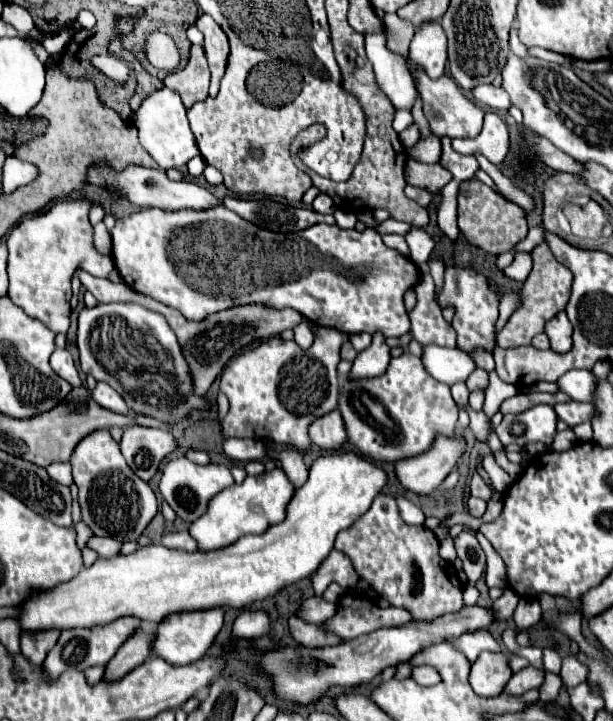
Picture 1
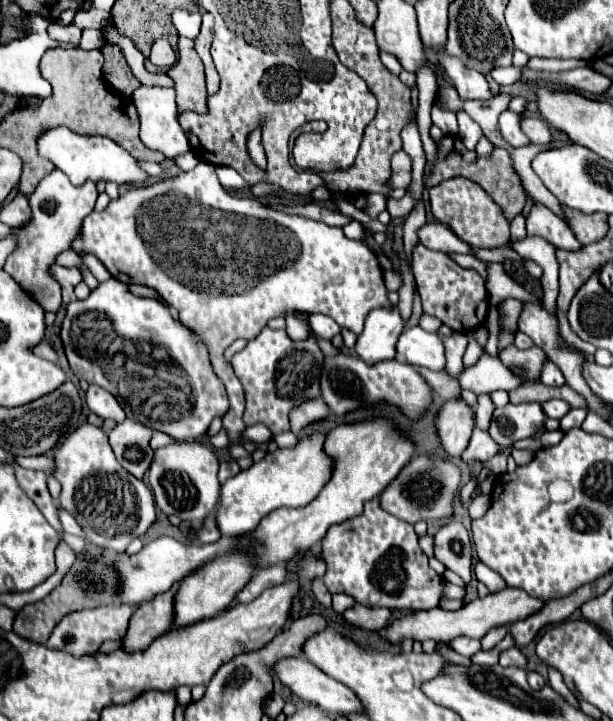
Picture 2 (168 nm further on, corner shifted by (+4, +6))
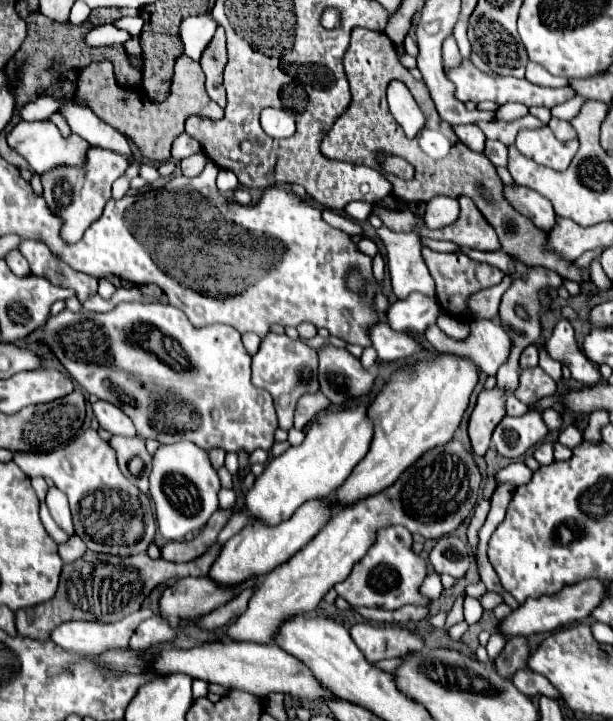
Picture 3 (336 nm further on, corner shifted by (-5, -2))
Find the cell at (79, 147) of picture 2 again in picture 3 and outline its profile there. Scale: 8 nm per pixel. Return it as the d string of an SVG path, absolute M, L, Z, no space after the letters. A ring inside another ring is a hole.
M18 122L12 132L8 134L8 144L20 152L28 164L32 166L34 172L44 174L48 170L54 170L58 166L70 166L70 168L82 168L86 162L86 152L90 148L90 144L80 138L78 134L70 132L66 138L62 136L62 132L58 130L56 124L52 122Z

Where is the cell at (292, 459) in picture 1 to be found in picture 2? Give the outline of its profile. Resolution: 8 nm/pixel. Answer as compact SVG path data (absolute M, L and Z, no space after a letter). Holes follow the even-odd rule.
M291 430L281 432L281 434L275 434L273 438L275 438L275 442L277 442L277 446L279 446L279 448L291 448L291 446L295 446L295 444L297 444L297 440L299 440Z

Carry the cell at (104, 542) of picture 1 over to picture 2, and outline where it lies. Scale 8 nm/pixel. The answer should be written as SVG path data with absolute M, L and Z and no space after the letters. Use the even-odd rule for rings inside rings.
M59 506L59 520L61 520L61 526L63 526L63 532L67 534L75 534L75 536L83 536L81 528L77 526L77 522Z

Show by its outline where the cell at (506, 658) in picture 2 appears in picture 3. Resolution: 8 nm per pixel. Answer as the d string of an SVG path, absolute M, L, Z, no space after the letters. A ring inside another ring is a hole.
M524 668L524 670L514 672L512 682L514 682L514 686L516 686L518 690L522 690L526 696L544 694L544 696L550 696L550 698L560 698L558 690L548 682L548 678L542 676L542 674L538 674L538 672L532 672L530 668Z

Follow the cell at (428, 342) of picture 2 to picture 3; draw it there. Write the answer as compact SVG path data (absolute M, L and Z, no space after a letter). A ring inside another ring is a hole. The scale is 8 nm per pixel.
M380 322L370 330L372 330L370 334L372 346L376 348L380 360L386 360L386 362L406 360L412 356L420 356L424 352L424 346L416 338L404 332L392 332L390 326L386 326L386 322Z

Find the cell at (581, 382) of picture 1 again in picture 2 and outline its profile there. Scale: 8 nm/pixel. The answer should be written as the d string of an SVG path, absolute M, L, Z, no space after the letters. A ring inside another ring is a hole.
M549 358L545 360L545 368L541 368L541 378L539 380L547 386L563 386L565 384L565 378L563 378L561 370L557 368L557 364L549 362Z

